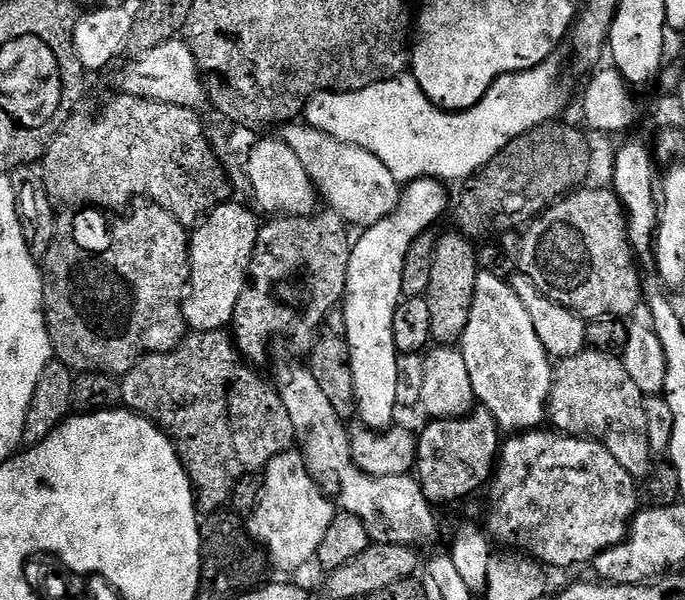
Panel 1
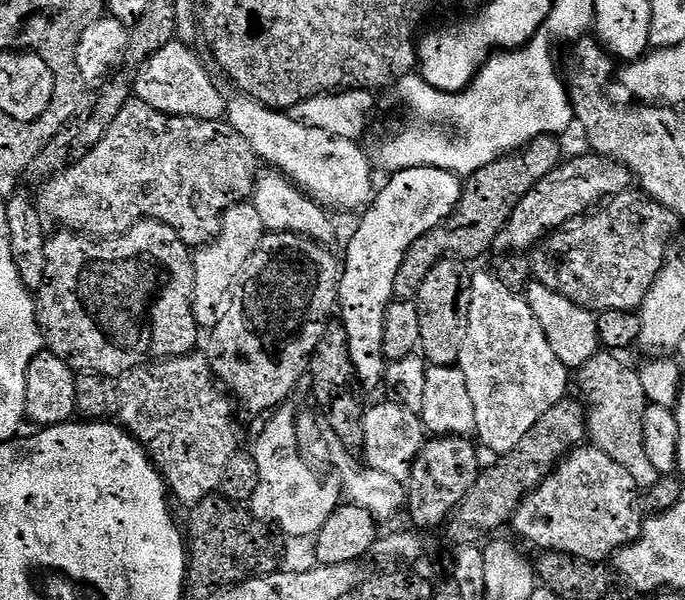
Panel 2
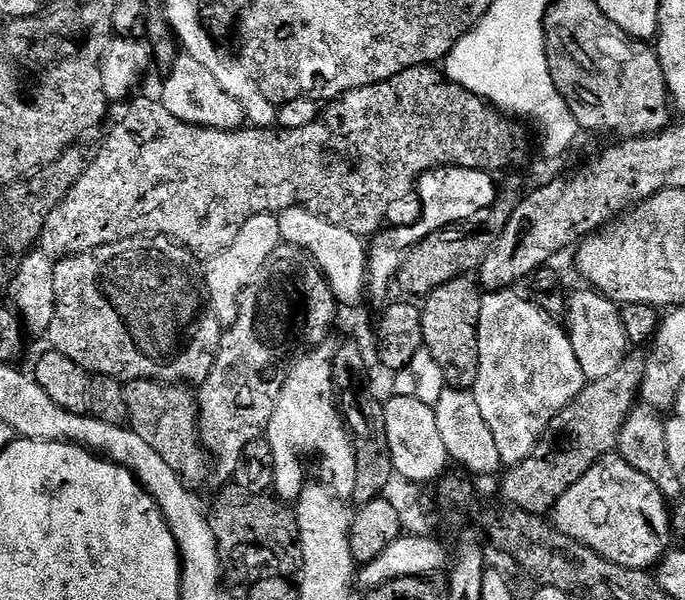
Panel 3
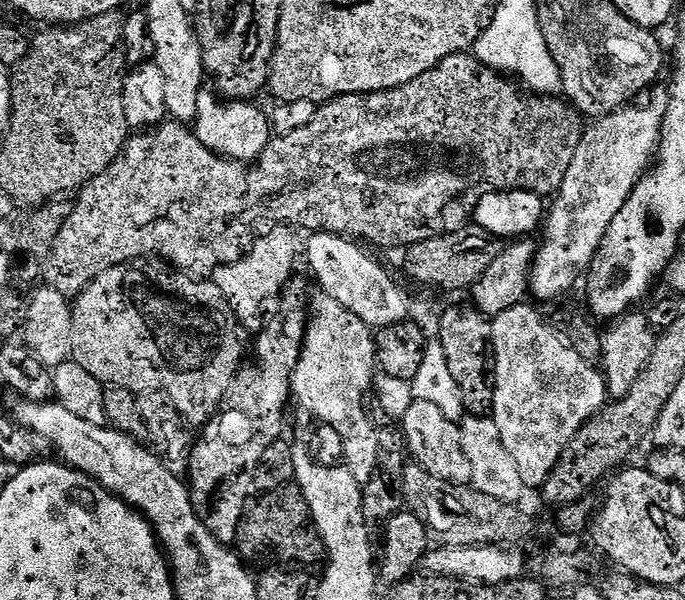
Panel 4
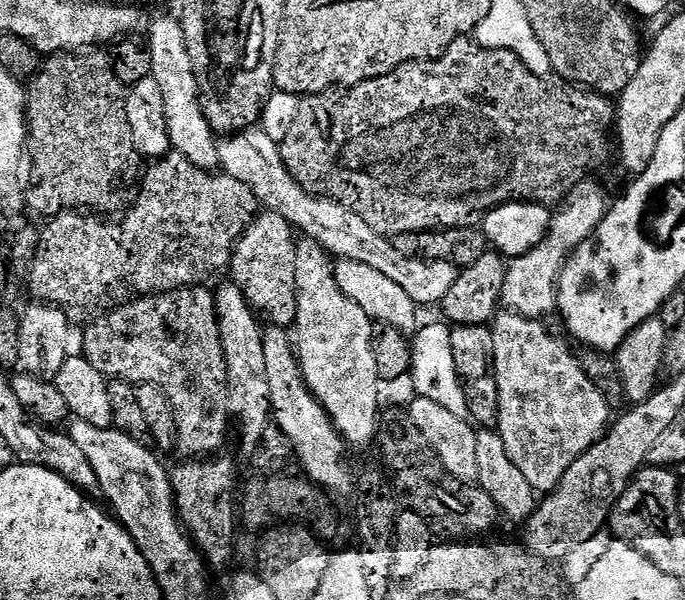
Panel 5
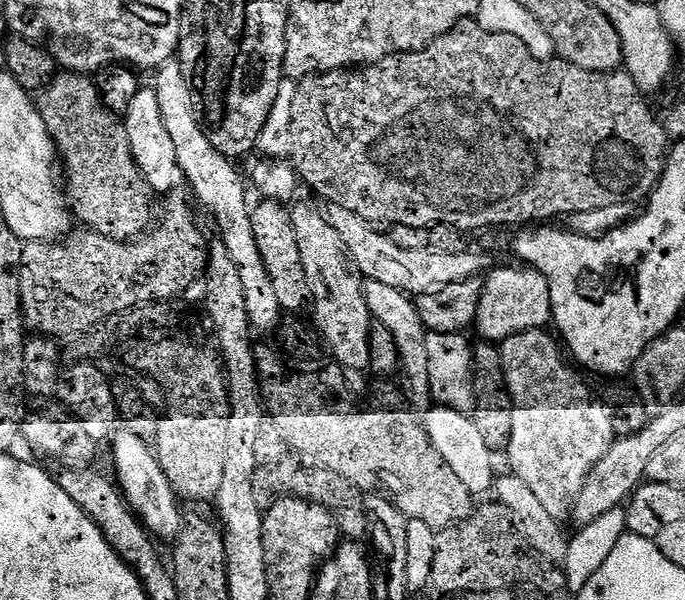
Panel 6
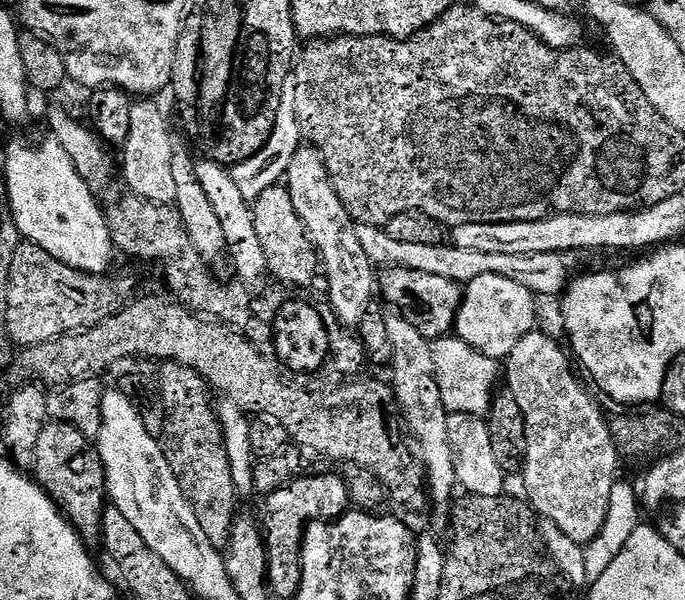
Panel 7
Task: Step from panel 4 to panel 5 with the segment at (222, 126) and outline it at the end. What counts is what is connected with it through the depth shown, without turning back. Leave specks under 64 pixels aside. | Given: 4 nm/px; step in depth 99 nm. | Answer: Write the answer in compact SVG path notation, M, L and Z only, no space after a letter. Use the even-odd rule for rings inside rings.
M260 126L245 128L219 141L220 165L225 173L242 182L256 195L257 205L274 214L282 214L297 233L318 241L333 257L362 262L386 274L390 282L398 282L417 306L439 305L446 298L458 275L457 265L445 260L426 260L407 256L397 250L389 237L378 234L354 210L342 206L328 196L313 196L290 174L280 157L280 145L268 137Z

